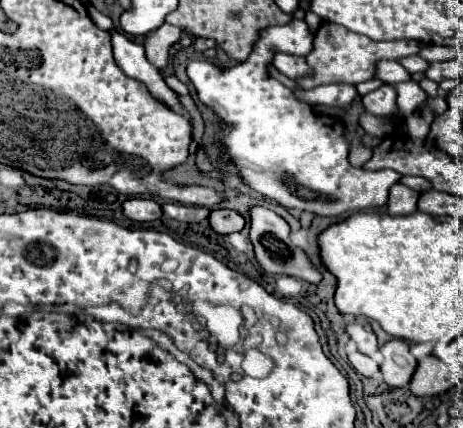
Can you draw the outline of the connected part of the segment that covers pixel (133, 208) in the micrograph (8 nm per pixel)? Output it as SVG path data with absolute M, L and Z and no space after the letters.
M133 197L123 203L123 213L133 221L155 221L161 219L161 205L153 199L141 199Z

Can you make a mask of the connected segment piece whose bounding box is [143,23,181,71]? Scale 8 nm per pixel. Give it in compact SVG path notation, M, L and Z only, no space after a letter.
M169 23L161 25L149 37L145 37L145 41L143 41L145 57L159 71L169 67L169 49L177 41L177 37L181 37L181 27L169 25Z

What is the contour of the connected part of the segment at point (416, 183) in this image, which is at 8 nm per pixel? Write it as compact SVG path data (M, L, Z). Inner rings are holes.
M401 177L401 181L399 183L403 183L403 185L407 185L409 189L413 189L413 191L417 191L417 193L421 193L421 191L427 191L431 185L429 185L429 181L425 181L425 179L421 179L421 177Z

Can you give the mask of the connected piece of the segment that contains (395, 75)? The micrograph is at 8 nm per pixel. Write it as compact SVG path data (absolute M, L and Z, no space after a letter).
M379 61L377 63L377 79L381 77L383 83L401 83L401 81L409 81L411 75L409 71L395 61Z

